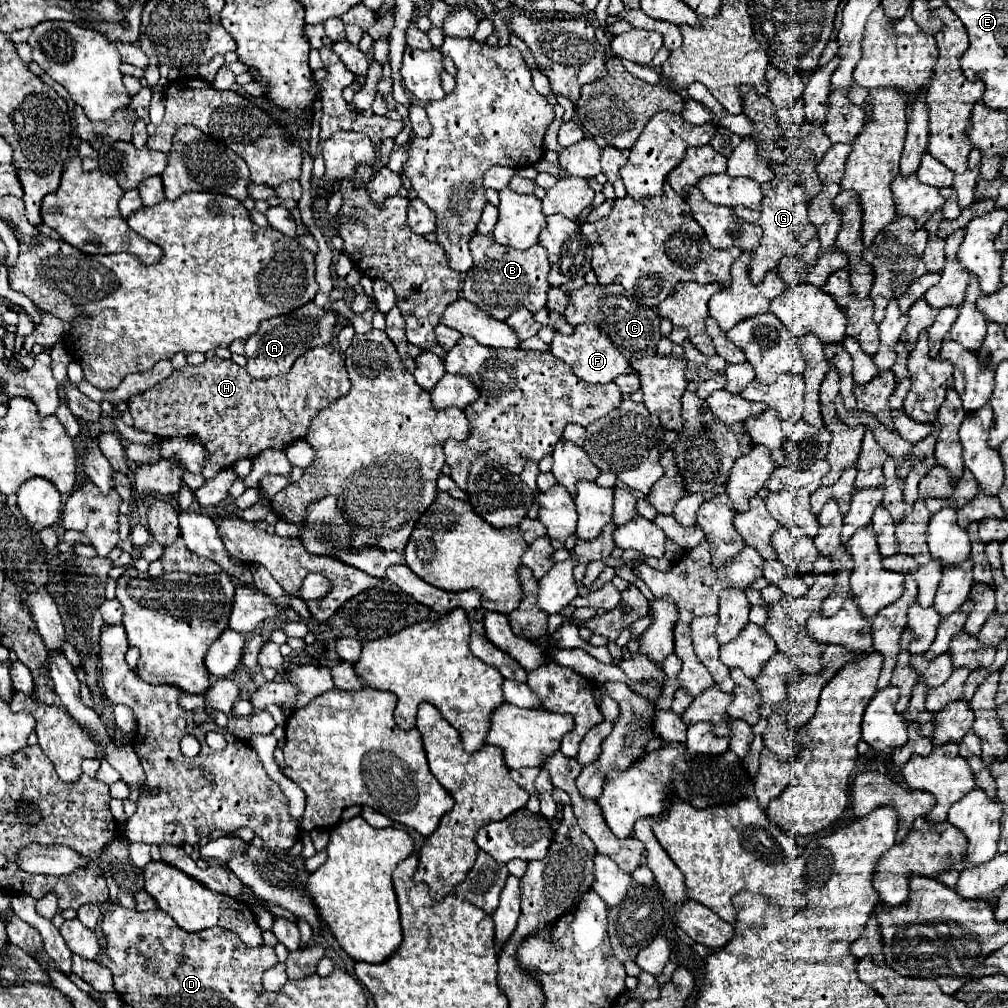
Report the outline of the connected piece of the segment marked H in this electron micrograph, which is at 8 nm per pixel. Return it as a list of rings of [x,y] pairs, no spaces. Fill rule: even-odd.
[[[317,346],[307,350],[307,354],[299,356],[287,376],[273,376],[271,380],[259,380],[253,378],[245,368],[237,366],[233,360],[221,360],[211,358],[205,360],[199,366],[187,366],[183,370],[173,370],[173,374],[153,386],[147,392],[135,394],[129,398],[129,412],[135,420],[135,428],[141,432],[151,432],[159,438],[175,438],[175,436],[187,436],[195,438],[205,446],[205,466],[203,476],[213,478],[219,470],[231,468],[239,458],[255,458],[267,448],[279,448],[285,450],[293,442],[301,440],[311,420],[329,404],[339,400],[349,392],[349,376],[345,370],[345,362],[339,356],[337,348]]]

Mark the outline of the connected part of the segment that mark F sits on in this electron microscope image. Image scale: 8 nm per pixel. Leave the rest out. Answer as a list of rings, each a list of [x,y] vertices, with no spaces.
[[[579,324],[579,326],[575,326],[573,334],[569,334],[569,336],[563,336],[557,332],[551,342],[551,354],[555,354],[559,360],[567,362],[573,368],[573,372],[589,384],[605,384],[621,374],[633,372],[627,358],[611,344],[607,334],[599,332],[599,328],[595,324]]]

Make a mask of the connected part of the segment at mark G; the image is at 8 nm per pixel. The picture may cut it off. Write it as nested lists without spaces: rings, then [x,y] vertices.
[[[779,186],[771,198],[763,198],[761,210],[733,208],[733,212],[737,214],[737,218],[751,222],[751,224],[757,224],[763,230],[761,240],[759,240],[759,248],[753,250],[751,264],[747,266],[747,272],[749,272],[749,278],[753,284],[759,284],[769,270],[775,270],[777,262],[783,256],[797,254],[809,240],[813,240],[817,236],[815,226],[811,226],[809,218],[807,218],[807,200],[805,200],[801,186],[789,186],[789,188]]]

